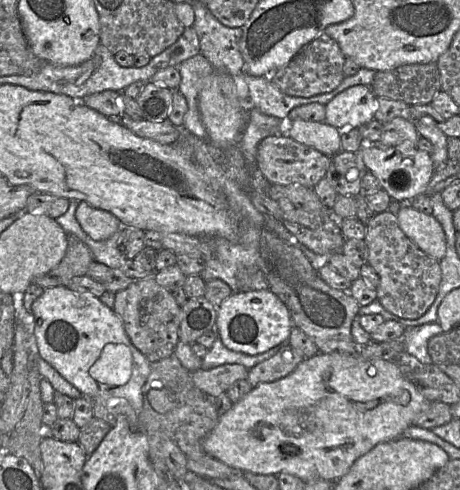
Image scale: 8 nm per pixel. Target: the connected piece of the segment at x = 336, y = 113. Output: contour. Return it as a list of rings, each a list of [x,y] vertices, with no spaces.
[[[351,86],[325,104],[325,122],[346,129],[365,124],[374,119],[378,108],[378,97],[370,86]]]

